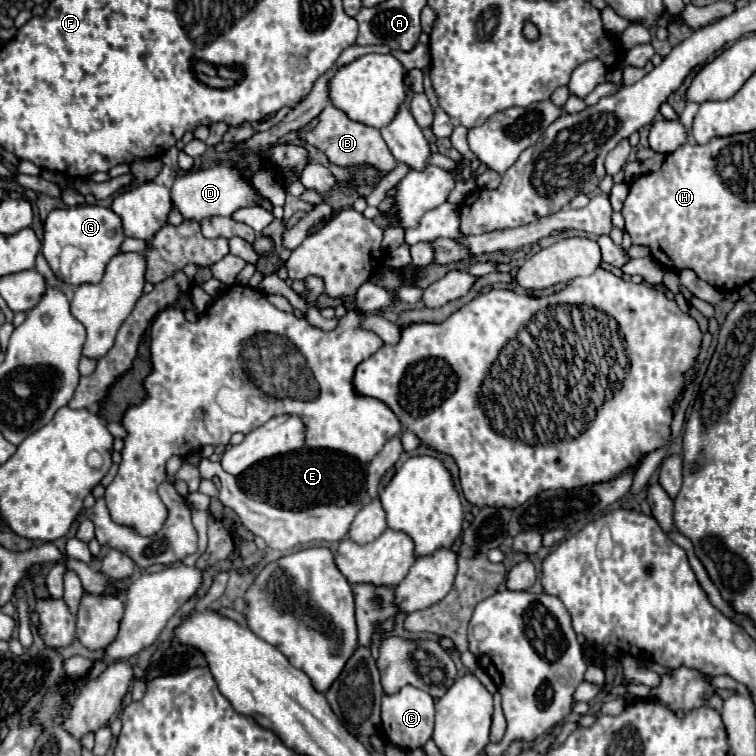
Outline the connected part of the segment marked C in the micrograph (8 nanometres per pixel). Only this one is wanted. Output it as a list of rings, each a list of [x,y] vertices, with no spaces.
[[[404,686],[398,694],[384,696],[382,698],[382,736],[388,738],[388,742],[404,748],[414,750],[424,746],[434,732],[434,700],[428,696],[428,692]]]

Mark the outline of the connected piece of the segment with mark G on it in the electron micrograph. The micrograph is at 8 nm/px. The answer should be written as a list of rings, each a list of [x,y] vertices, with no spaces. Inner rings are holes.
[[[82,204],[76,208],[60,208],[60,210],[52,210],[44,222],[42,254],[48,260],[48,266],[52,268],[56,278],[62,278],[66,284],[72,284],[72,286],[96,284],[102,280],[102,274],[104,274],[110,258],[120,252],[120,244],[124,242],[124,238],[126,236],[122,230],[122,220],[110,208],[90,206],[90,204],[86,204],[86,206]],[[64,246],[76,246],[76,248],[84,250],[84,260],[74,262],[74,270],[68,278],[60,274],[60,252]]]

